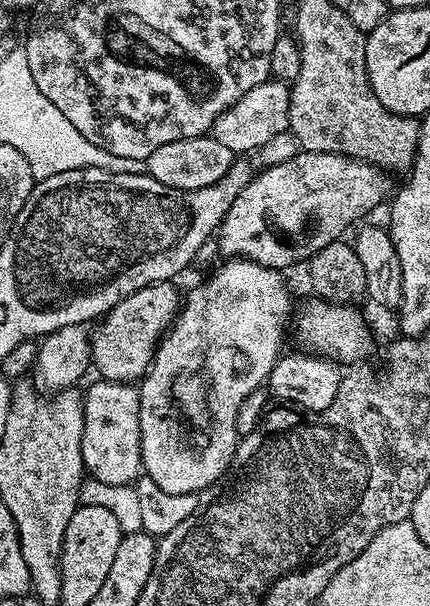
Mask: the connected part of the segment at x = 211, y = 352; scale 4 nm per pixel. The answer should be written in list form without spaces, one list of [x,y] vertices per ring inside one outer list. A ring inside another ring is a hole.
[[[231,257],[226,260],[227,264],[224,267],[219,267],[211,276],[208,277],[204,283],[199,283],[191,292],[186,292],[185,298],[182,300],[179,313],[175,316],[175,322],[171,324],[166,335],[159,340],[159,347],[155,351],[155,357],[151,361],[151,367],[147,370],[147,374],[143,376],[141,382],[138,384],[139,389],[139,420],[141,421],[141,457],[143,458],[143,471],[145,475],[155,481],[157,485],[166,491],[166,493],[171,494],[196,494],[202,493],[215,486],[216,483],[222,480],[223,476],[228,474],[231,458],[237,454],[237,448],[239,446],[239,440],[241,438],[239,431],[237,430],[237,421],[235,418],[239,416],[239,406],[245,401],[245,397],[249,397],[249,393],[260,390],[267,382],[267,376],[270,375],[273,365],[279,360],[281,352],[284,350],[283,347],[283,334],[286,333],[287,327],[289,331],[289,324],[293,319],[293,307],[291,311],[291,291],[287,288],[287,283],[283,280],[284,272],[282,270],[276,269],[274,267],[266,267],[265,265],[257,265],[253,261],[248,259],[241,259],[238,257]]]

